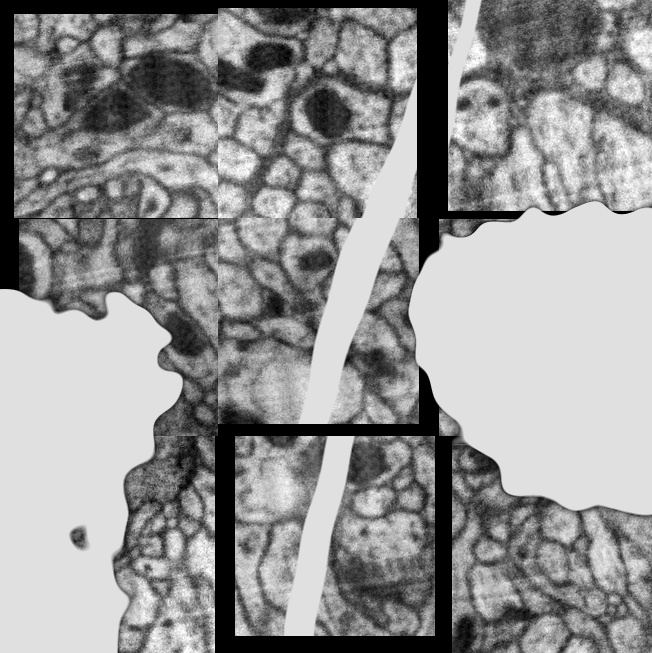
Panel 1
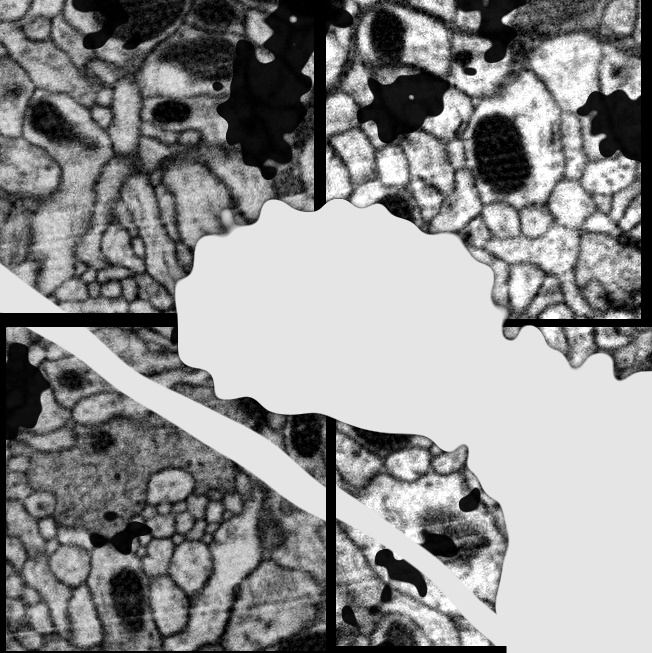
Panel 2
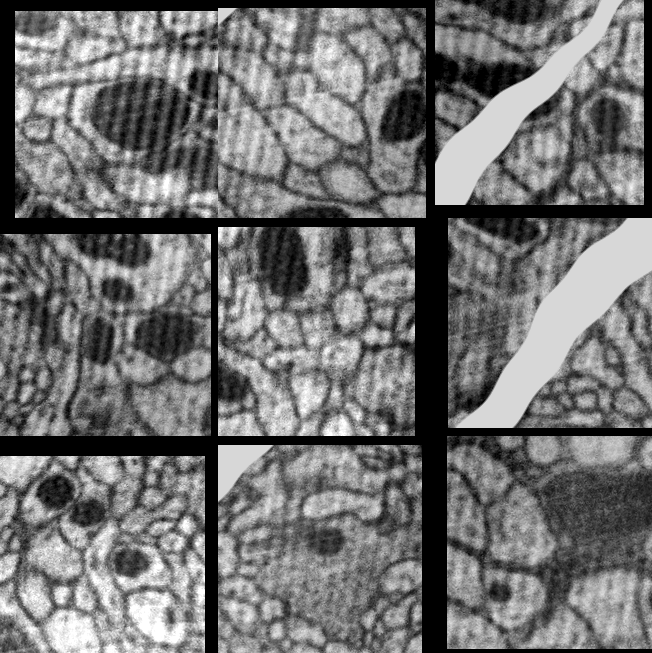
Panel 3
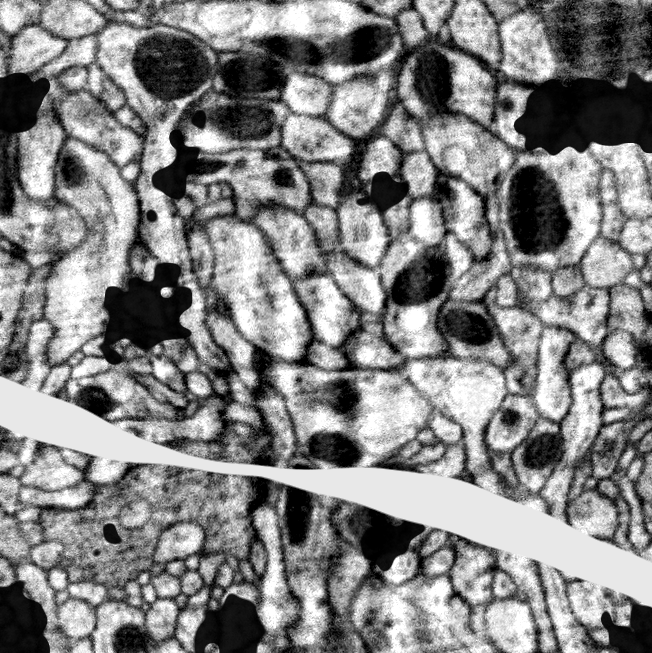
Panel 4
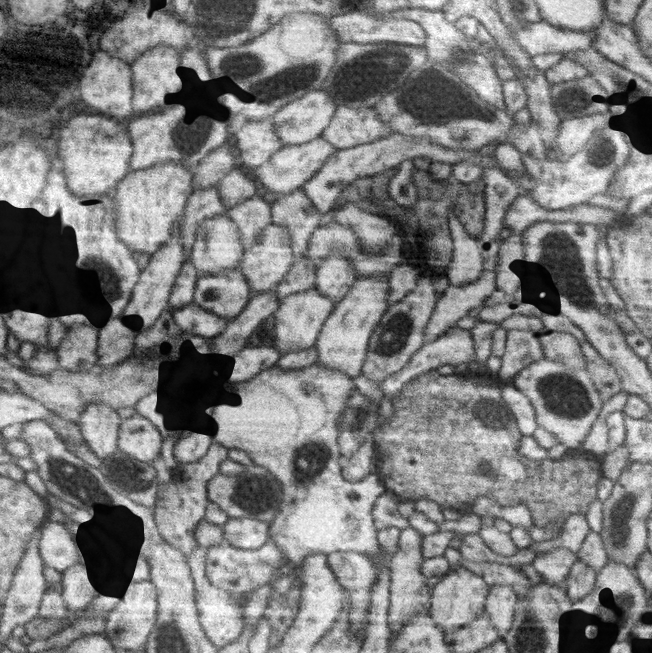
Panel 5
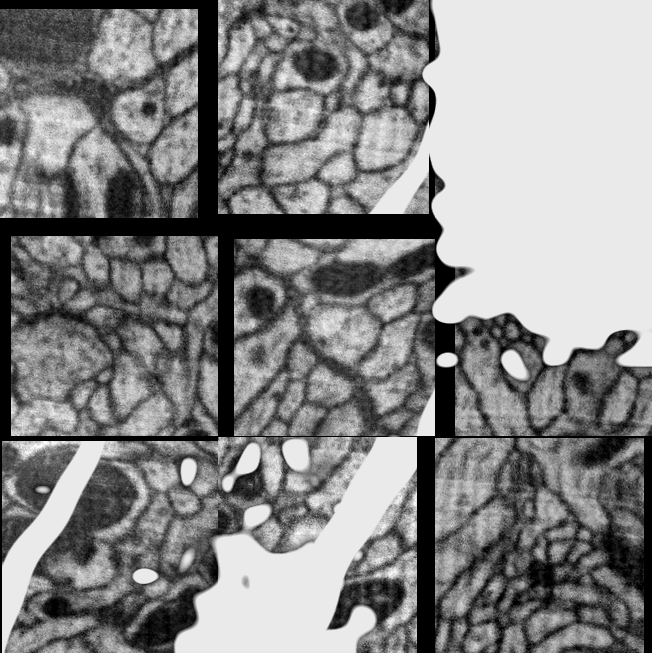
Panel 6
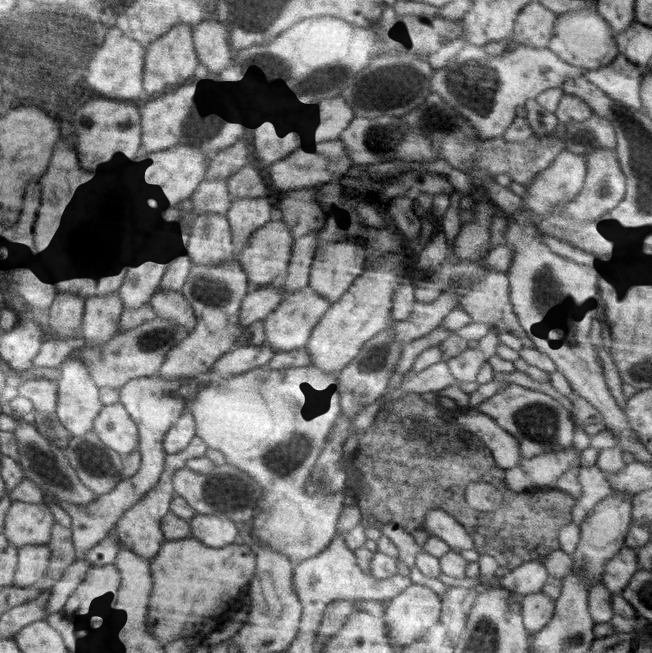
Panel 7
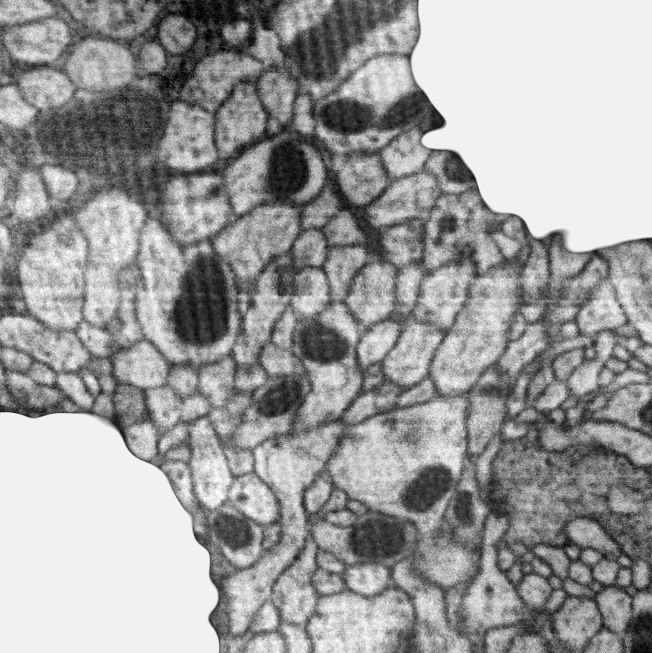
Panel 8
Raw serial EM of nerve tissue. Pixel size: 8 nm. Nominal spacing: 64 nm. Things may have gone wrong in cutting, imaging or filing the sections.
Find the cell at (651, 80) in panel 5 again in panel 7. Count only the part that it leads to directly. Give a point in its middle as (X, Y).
(619, 81)

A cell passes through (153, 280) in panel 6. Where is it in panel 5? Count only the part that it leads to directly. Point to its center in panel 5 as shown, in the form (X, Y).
(116, 342)

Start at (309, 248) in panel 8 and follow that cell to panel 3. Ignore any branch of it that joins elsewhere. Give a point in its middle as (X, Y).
(387, 20)

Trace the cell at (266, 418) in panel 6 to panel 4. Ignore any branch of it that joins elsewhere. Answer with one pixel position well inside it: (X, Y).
(464, 212)

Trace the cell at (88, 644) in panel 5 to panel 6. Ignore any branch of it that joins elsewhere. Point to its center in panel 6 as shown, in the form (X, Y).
(303, 201)

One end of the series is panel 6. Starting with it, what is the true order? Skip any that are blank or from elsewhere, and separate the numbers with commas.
6, 3, 2, 4, 8, 7, 1, 5

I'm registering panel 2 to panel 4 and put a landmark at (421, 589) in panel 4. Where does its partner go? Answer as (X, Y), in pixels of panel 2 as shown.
(435, 488)

